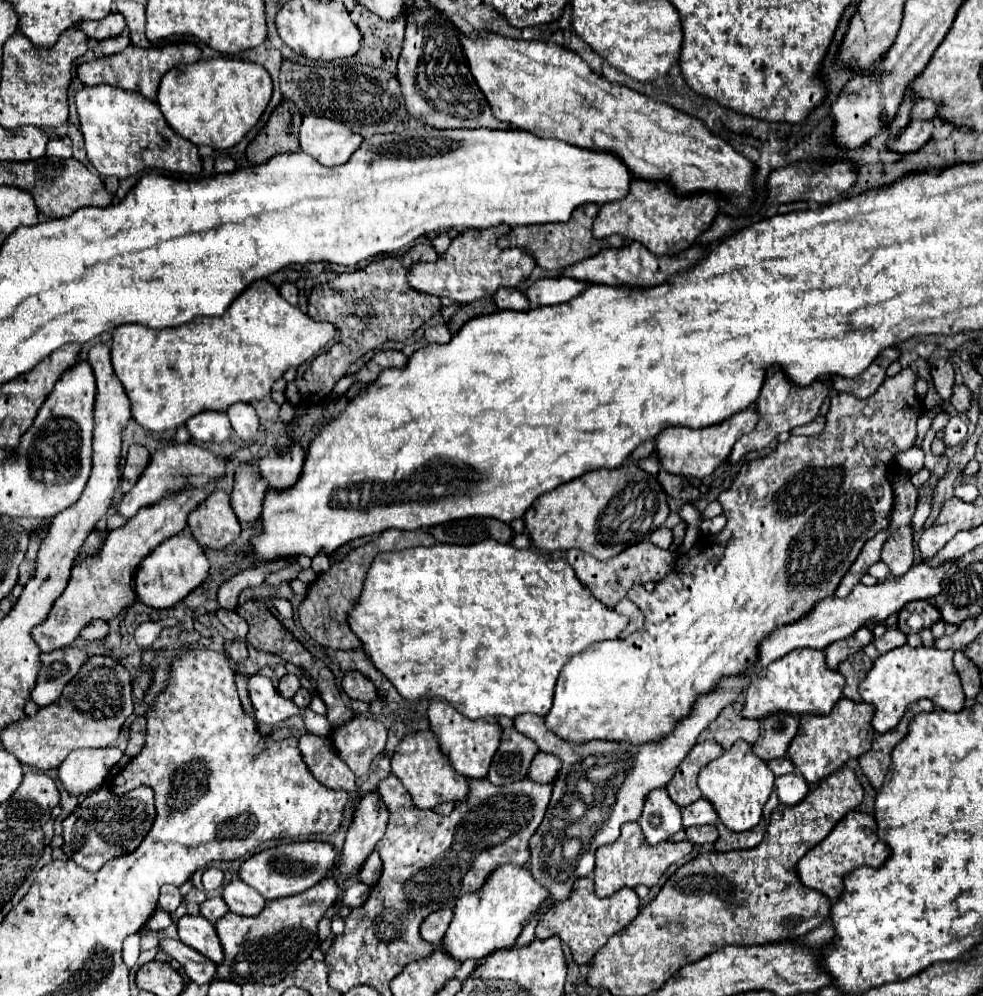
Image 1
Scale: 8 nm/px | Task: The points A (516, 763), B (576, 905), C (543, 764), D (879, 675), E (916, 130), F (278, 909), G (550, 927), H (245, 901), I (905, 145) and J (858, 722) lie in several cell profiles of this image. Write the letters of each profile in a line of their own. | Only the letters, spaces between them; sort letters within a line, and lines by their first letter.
A
B G
C
D
E I
F
H
J

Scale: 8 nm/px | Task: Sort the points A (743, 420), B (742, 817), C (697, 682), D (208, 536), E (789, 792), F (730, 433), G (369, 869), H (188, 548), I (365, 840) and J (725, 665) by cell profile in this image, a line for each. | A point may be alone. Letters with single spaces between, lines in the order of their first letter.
A F
B
C J
D
E
G
H
I

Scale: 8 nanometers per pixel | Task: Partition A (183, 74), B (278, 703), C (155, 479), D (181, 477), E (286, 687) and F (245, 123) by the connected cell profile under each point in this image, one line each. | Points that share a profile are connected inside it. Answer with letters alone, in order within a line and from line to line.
A F
B
C D
E

